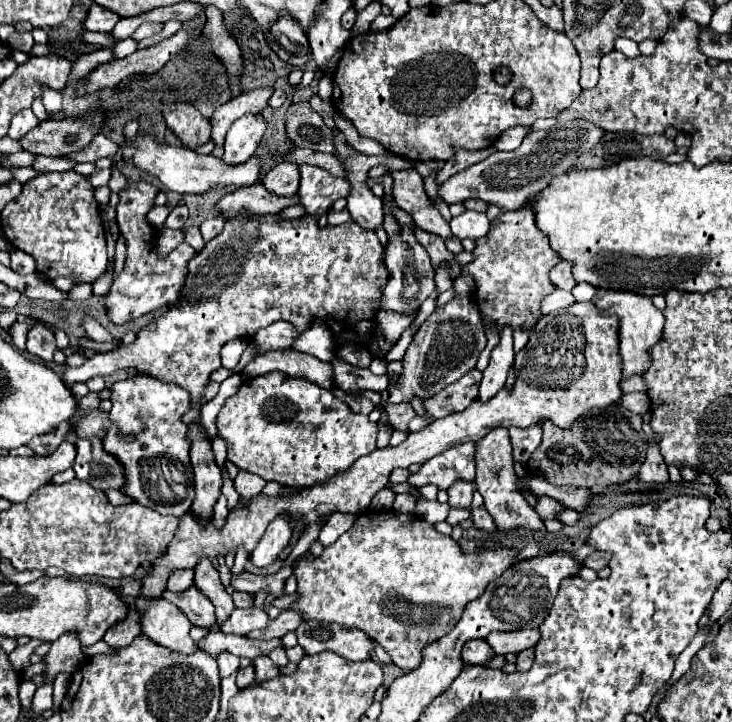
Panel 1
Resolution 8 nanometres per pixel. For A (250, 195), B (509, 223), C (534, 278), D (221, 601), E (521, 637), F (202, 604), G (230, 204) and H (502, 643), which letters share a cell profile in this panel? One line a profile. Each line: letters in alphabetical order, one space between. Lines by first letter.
A G
B C
D
E H
F

